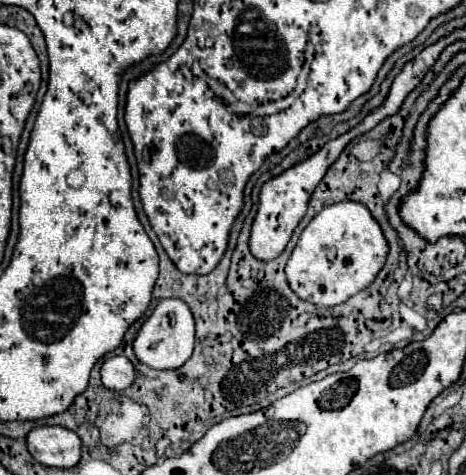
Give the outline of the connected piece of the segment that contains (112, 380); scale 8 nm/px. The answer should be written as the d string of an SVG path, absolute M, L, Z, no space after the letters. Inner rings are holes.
M111 357L101 367L103 385L111 391L123 391L135 381L135 367L127 357Z

